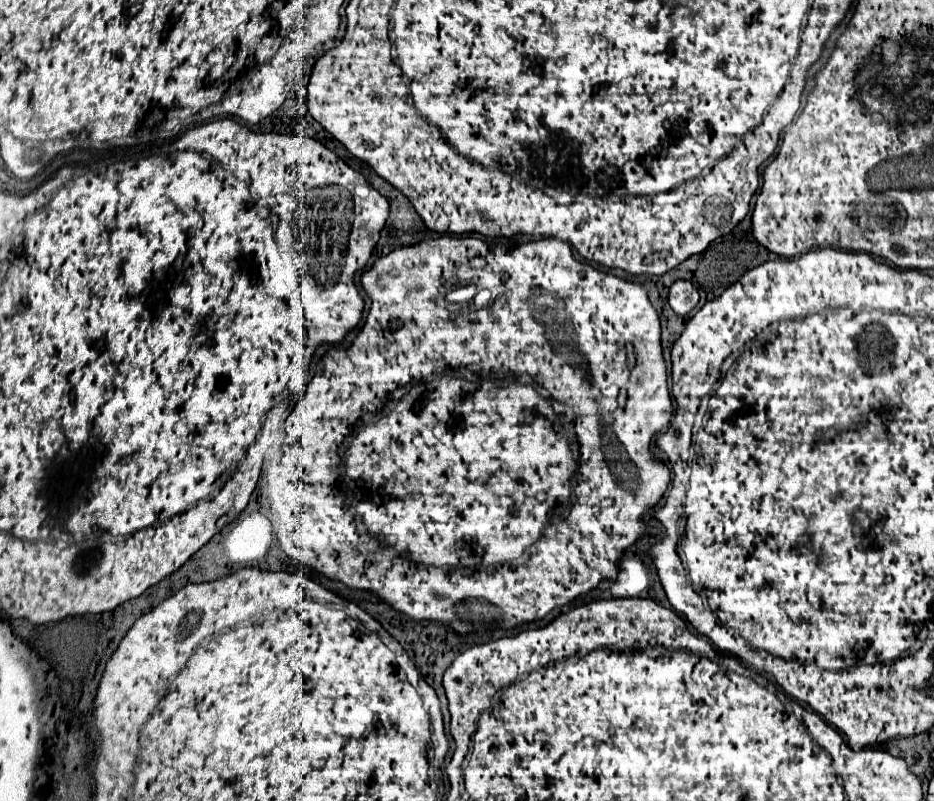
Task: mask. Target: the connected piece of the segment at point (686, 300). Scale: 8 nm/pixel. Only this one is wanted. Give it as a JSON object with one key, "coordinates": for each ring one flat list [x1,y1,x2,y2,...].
{"coordinates":[[676,281,670,287,668,303,670,303,670,307,674,309,676,315,686,315,686,313,690,313,696,307,696,303,698,303,698,291,688,281]]}

